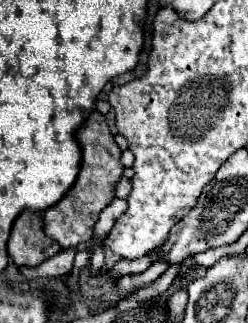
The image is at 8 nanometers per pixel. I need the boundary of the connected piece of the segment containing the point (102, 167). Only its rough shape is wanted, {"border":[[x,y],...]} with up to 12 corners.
{"border":[[103,114],[75,132],[75,184],[43,212],[45,232],[75,248],[93,234],[123,174]]}

